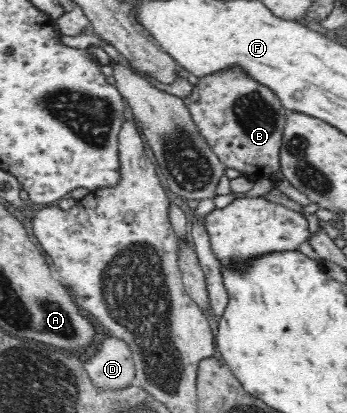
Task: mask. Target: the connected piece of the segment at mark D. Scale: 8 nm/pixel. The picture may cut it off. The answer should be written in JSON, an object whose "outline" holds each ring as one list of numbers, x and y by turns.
{"outline":[[108,336,102,340,96,356,83,362,84,370,94,388,101,392,126,390,135,378,135,364,125,342]]}

